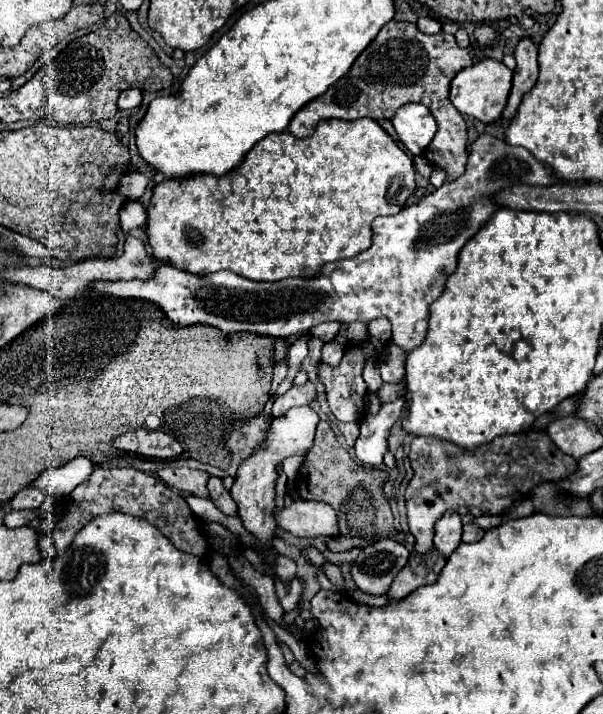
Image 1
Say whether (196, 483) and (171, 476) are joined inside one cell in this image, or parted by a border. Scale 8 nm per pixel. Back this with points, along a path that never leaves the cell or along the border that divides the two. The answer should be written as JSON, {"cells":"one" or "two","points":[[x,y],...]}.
{"cells":"one","points":[[171,477]]}

